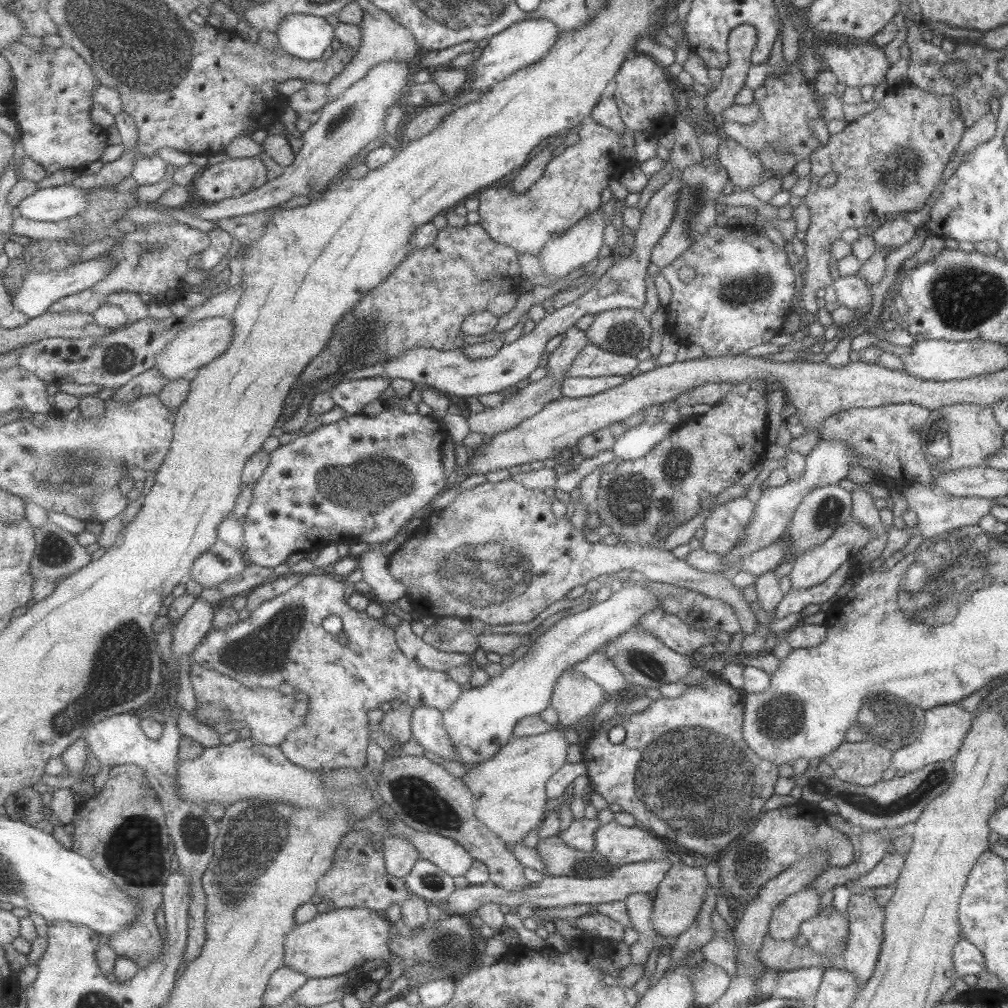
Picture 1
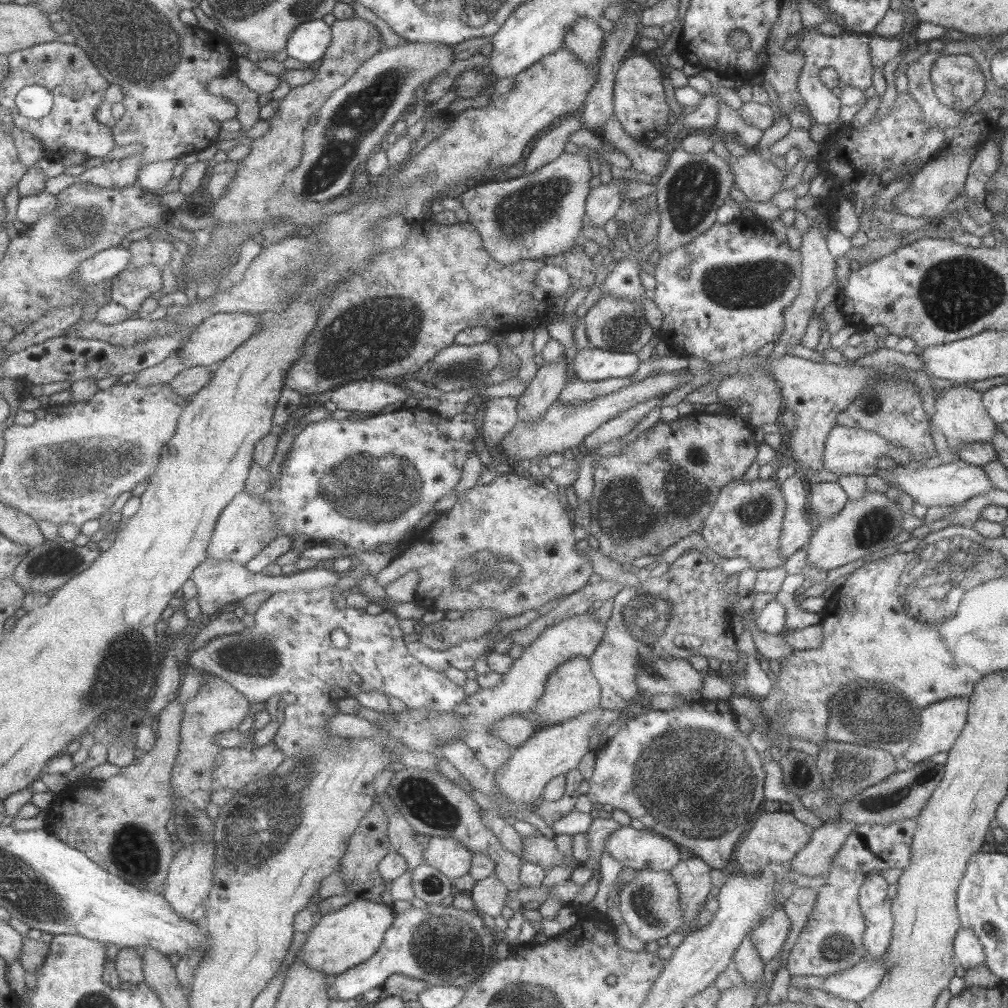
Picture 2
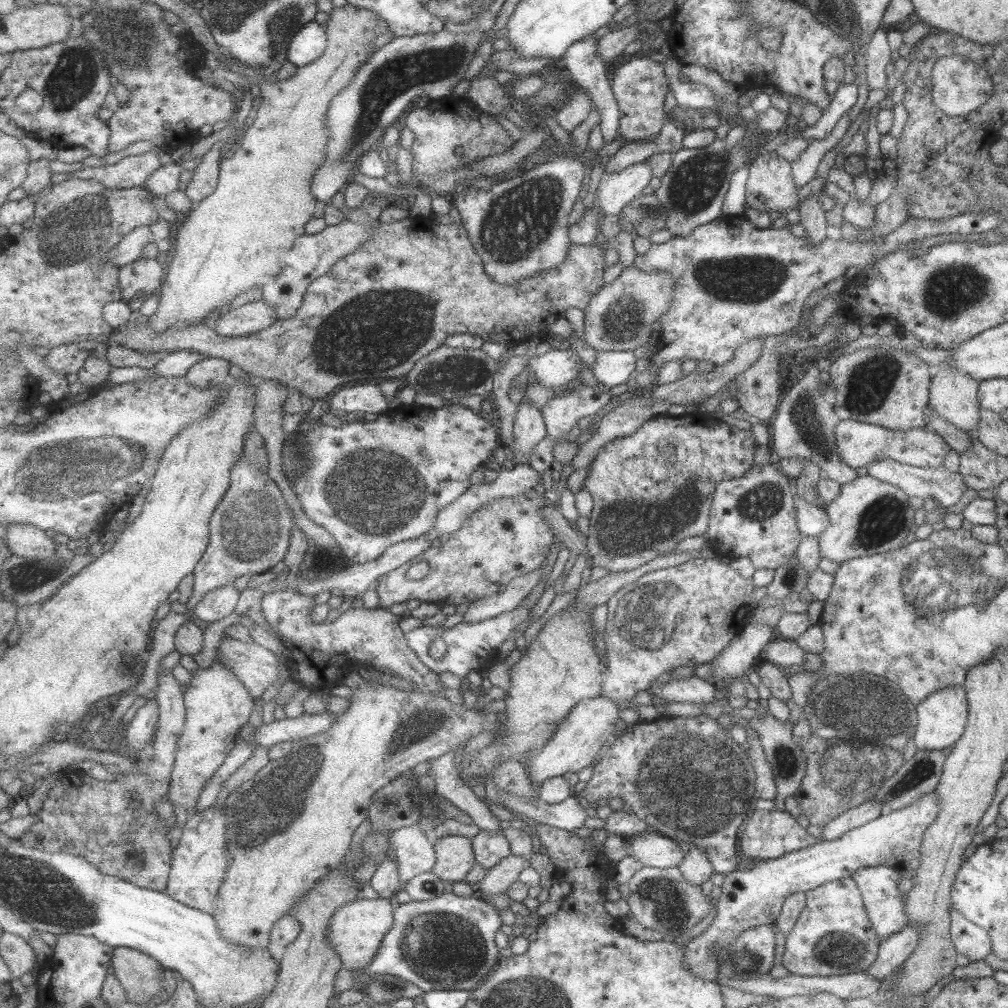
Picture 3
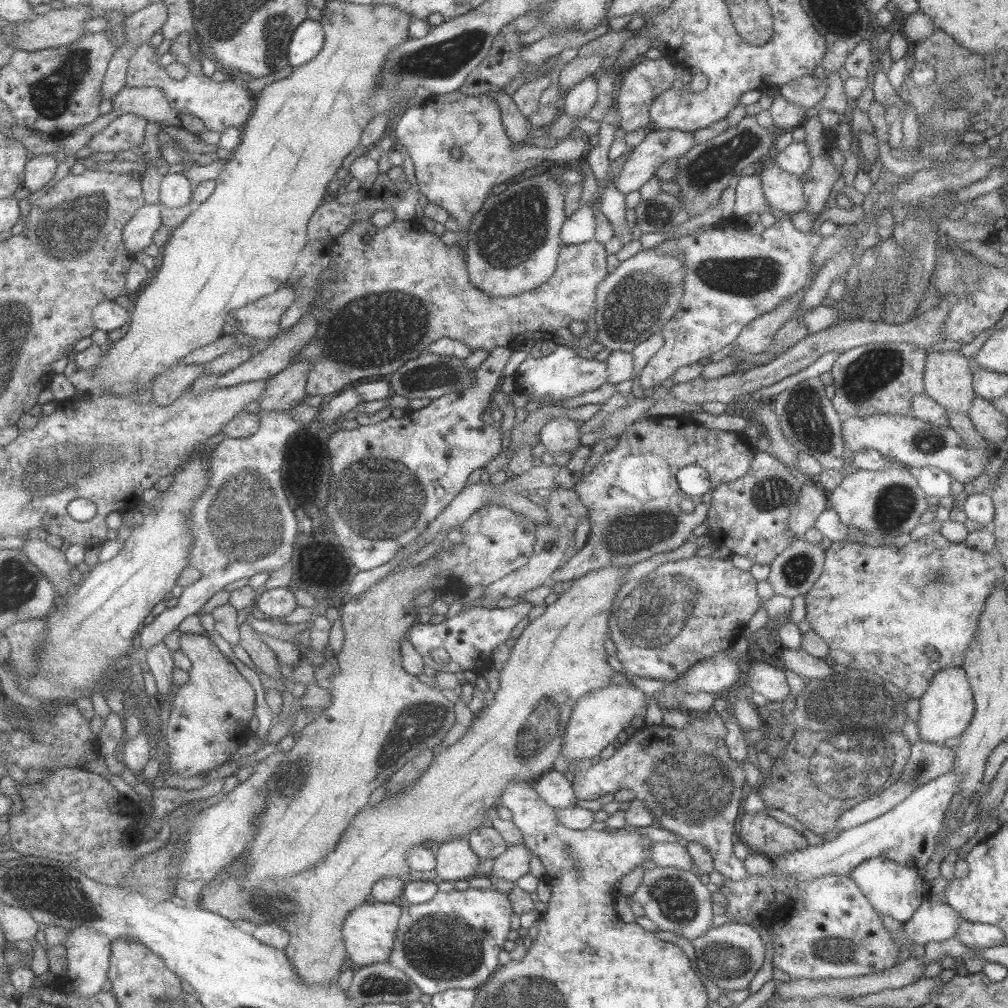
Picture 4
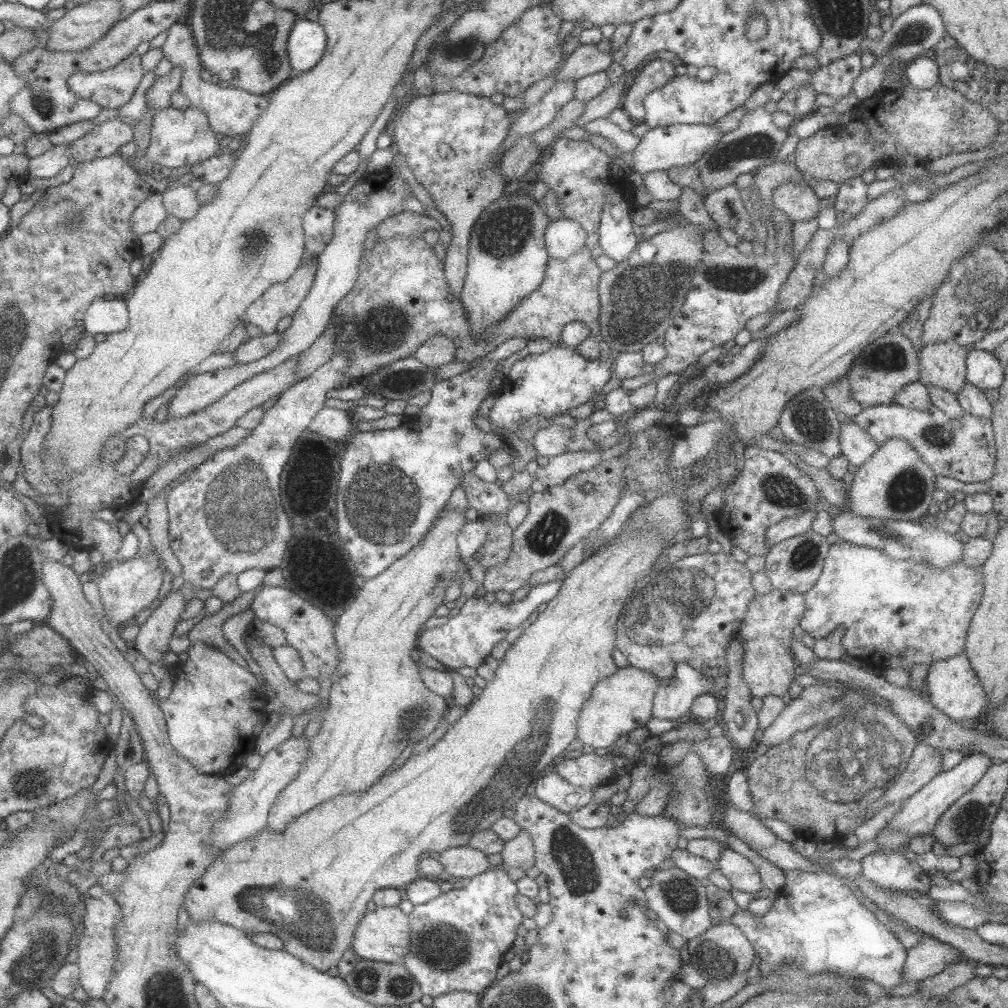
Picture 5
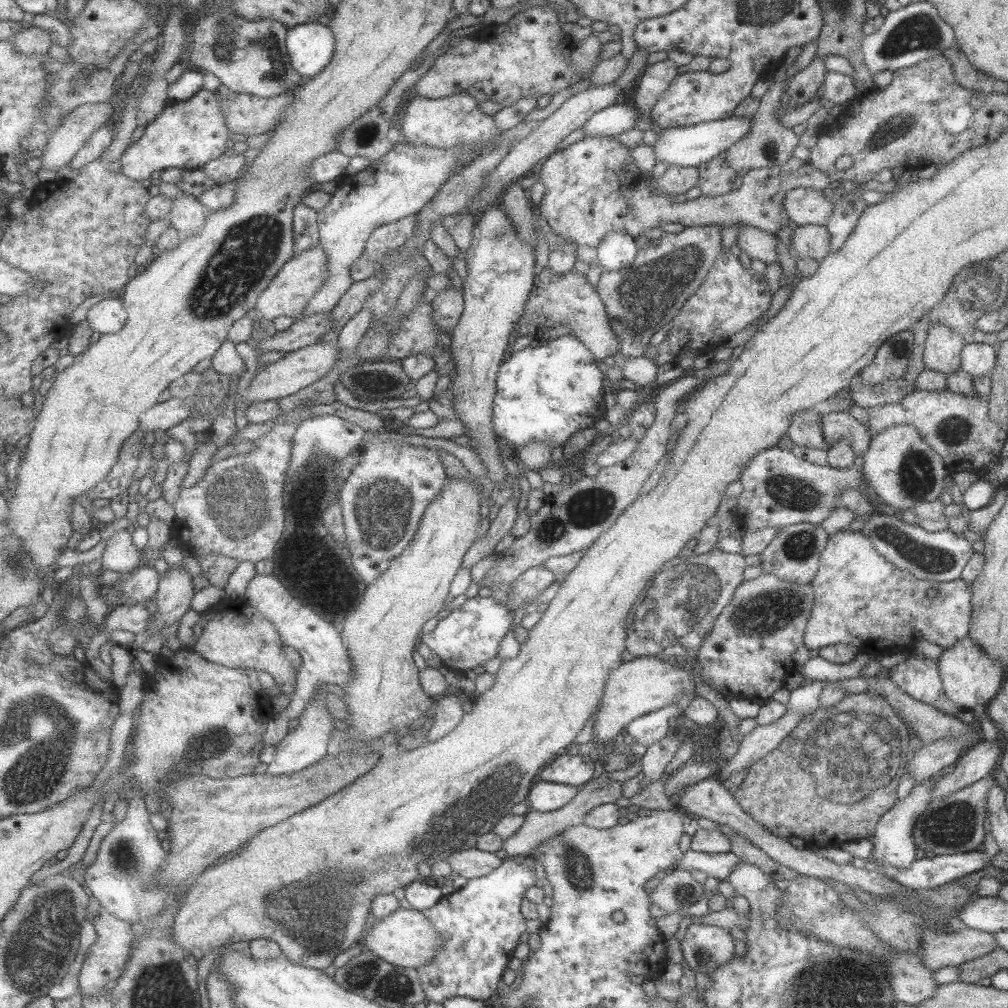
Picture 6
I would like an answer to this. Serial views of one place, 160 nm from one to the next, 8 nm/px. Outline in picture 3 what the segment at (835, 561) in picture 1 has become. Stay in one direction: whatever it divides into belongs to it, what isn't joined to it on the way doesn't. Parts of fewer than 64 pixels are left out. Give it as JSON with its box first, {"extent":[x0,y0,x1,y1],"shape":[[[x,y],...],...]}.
{"extent":[817,475,914,564],"shape":[[[869,475],[855,477],[840,485],[837,496],[822,507],[828,524],[817,536],[819,556],[838,564],[849,558],[871,556],[901,547],[914,528],[914,509],[909,503],[910,498],[899,487]]]}

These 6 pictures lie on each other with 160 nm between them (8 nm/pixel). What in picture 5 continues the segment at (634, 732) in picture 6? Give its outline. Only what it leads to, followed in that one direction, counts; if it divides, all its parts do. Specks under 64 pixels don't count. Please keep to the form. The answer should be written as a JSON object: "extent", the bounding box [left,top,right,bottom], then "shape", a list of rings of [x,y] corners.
{"extent":[651,661,713,723],"shape":[[[684,661],[675,663],[675,676],[673,677],[676,677],[675,681],[669,683],[667,686],[661,685],[656,690],[655,696],[653,697],[651,717],[659,718],[659,720],[670,720],[675,723],[677,719],[685,715],[685,712],[690,710],[692,700],[696,696],[705,693],[708,688],[711,688],[713,679],[703,677],[701,672],[695,671]]]}

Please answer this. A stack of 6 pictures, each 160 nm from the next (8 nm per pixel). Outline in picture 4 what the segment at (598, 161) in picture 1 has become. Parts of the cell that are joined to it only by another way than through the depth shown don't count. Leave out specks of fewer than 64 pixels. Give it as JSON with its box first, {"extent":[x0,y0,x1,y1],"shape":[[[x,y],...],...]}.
{"extent":[464,174,570,298],"shape":[[[541,174],[539,176],[531,176],[531,178],[521,180],[521,182],[515,182],[515,184],[509,184],[507,185],[507,188],[500,194],[488,195],[488,197],[485,199],[485,202],[481,205],[481,208],[478,209],[478,211],[474,214],[474,217],[470,220],[470,225],[468,228],[468,241],[466,244],[466,249],[464,250],[469,282],[475,288],[483,291],[487,296],[490,296],[491,298],[497,298],[499,296],[517,296],[522,292],[529,292],[530,290],[537,288],[554,273],[558,252],[562,246],[559,240],[559,229],[563,224],[563,221],[567,218],[563,213],[563,195],[566,192],[566,188],[570,188],[566,185],[564,189],[561,189],[560,184],[561,183],[557,176]]]}

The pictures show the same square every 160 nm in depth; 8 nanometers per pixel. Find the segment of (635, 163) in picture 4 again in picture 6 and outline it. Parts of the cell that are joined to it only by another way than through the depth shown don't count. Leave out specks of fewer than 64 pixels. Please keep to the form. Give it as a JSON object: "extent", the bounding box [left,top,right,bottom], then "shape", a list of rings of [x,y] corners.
{"extent":[653,115,753,166],"shape":[[[732,115],[722,120],[663,129],[653,144],[655,158],[668,165],[699,166],[702,162],[727,150],[734,142],[745,136],[751,123],[753,123],[753,115],[749,115],[747,118],[737,118],[737,116]]]}

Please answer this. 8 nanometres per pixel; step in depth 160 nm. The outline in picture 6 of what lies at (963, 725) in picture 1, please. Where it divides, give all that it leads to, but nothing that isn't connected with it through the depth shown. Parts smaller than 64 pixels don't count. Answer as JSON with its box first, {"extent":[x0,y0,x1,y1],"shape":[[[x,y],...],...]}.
{"extent":[936,635,1006,710],"shape":[[[969,635],[943,650],[936,661],[943,694],[953,702],[956,710],[971,710],[976,704],[986,706],[1001,688],[1006,673],[997,662],[983,654],[982,648]]]}

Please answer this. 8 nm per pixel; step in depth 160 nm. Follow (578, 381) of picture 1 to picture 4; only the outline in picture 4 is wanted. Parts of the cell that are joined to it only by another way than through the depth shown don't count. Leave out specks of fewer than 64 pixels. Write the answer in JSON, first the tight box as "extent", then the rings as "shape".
{"extent":[539,412,580,453],"shape":[[[563,412],[549,419],[539,431],[540,443],[547,453],[572,452],[580,446],[580,433],[577,423],[567,419]]]}

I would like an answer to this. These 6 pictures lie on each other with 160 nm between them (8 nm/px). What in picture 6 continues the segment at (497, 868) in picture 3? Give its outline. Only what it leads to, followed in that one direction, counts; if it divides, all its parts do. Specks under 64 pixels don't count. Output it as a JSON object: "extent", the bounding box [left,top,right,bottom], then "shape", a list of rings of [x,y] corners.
{"extent":[502,773,621,857],"shape":[[[606,773],[599,775],[595,779],[587,781],[580,789],[571,797],[571,800],[562,808],[550,812],[530,811],[524,815],[523,824],[511,835],[502,841],[502,849],[508,854],[507,857],[512,856],[527,856],[535,850],[540,842],[553,838],[558,832],[571,828],[576,824],[583,822],[585,814],[591,809],[600,806],[601,804],[615,803],[621,798],[621,783],[617,781],[614,776]]]}

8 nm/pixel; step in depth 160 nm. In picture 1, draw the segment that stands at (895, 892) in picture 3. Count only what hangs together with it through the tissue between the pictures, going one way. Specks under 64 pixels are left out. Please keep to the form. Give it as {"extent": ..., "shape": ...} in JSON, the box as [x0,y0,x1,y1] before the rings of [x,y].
{"extent":[842,889,883,986],"shape":[[[873,889],[852,894],[846,904],[849,934],[843,951],[842,966],[846,971],[852,972],[856,976],[859,986],[863,986],[872,975],[883,940],[883,907],[875,903],[873,894],[875,894]]]}

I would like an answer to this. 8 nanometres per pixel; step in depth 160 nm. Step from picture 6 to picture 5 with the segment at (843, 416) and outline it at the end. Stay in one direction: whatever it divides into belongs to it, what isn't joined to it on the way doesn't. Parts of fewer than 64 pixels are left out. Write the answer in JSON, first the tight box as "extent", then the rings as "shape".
{"extent":[838,421,876,466],"shape":[[[844,421],[839,427],[838,443],[840,454],[849,464],[859,466],[876,451],[876,442],[859,426],[852,421]]]}

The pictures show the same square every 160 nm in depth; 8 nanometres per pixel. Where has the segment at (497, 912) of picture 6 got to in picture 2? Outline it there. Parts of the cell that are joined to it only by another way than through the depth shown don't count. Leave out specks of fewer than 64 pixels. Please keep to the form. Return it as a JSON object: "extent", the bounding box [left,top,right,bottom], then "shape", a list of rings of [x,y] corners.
{"extent":[330,903,493,1000],"shape":[[[441,903],[426,904],[425,908],[410,907],[395,913],[391,926],[384,932],[380,948],[363,963],[348,968],[347,971],[332,976],[330,996],[337,996],[337,1000],[351,1000],[359,998],[367,990],[381,986],[385,979],[392,974],[402,974],[409,978],[424,980],[428,986],[449,985],[466,987],[483,974],[493,961],[493,938],[491,931],[483,925],[482,916],[472,911],[465,911],[453,907],[443,906]]]}

